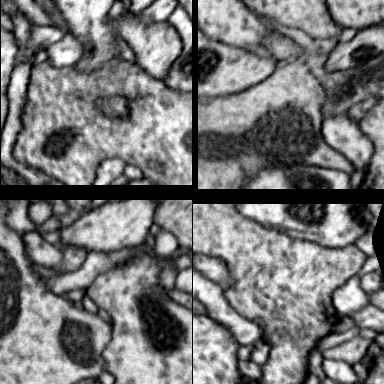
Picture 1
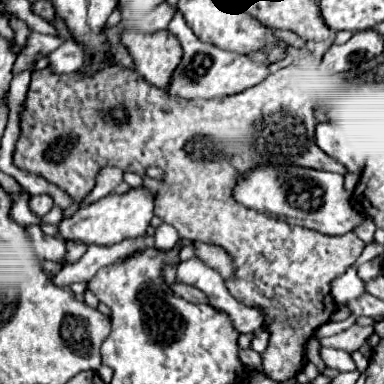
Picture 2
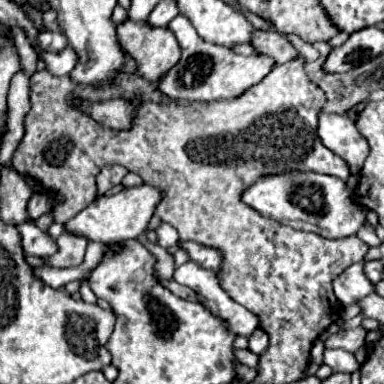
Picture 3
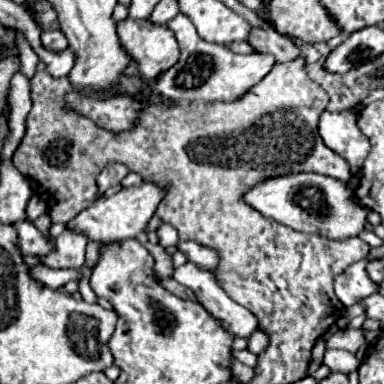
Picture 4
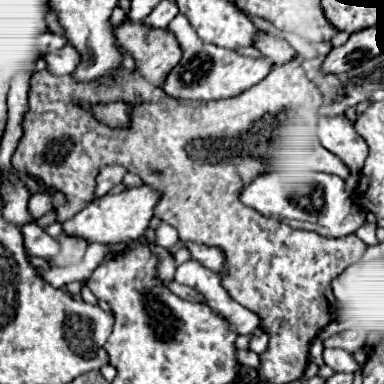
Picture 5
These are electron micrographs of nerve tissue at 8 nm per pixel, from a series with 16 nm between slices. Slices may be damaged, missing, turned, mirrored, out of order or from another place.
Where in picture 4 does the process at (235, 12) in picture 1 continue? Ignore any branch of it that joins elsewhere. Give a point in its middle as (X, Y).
(215, 23)

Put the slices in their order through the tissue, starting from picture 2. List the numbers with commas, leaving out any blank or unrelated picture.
2, 1, 5, 3, 4

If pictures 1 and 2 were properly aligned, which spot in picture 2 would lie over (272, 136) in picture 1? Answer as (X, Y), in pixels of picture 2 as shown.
(266, 139)

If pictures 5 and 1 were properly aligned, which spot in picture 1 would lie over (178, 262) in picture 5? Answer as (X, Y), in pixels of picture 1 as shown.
(178, 269)

